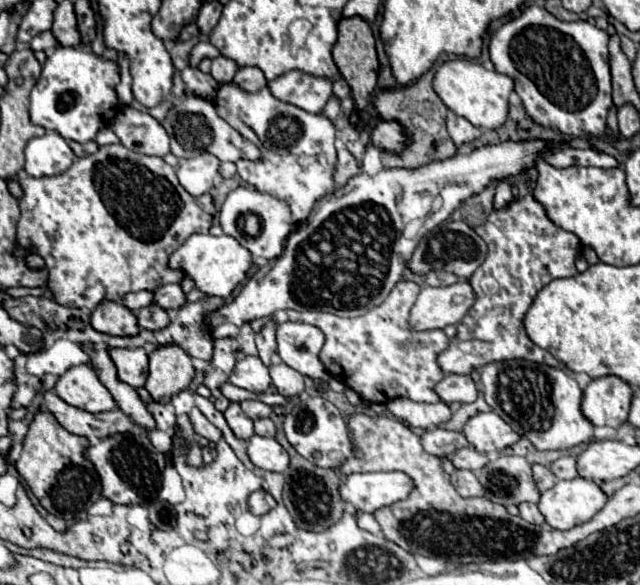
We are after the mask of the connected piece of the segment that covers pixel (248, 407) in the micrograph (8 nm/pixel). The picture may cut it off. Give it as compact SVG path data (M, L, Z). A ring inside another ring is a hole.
M251 400L251 402L241 402L241 410L251 418L251 420L259 420L259 418L267 418L271 416L271 406L259 402L259 400Z

